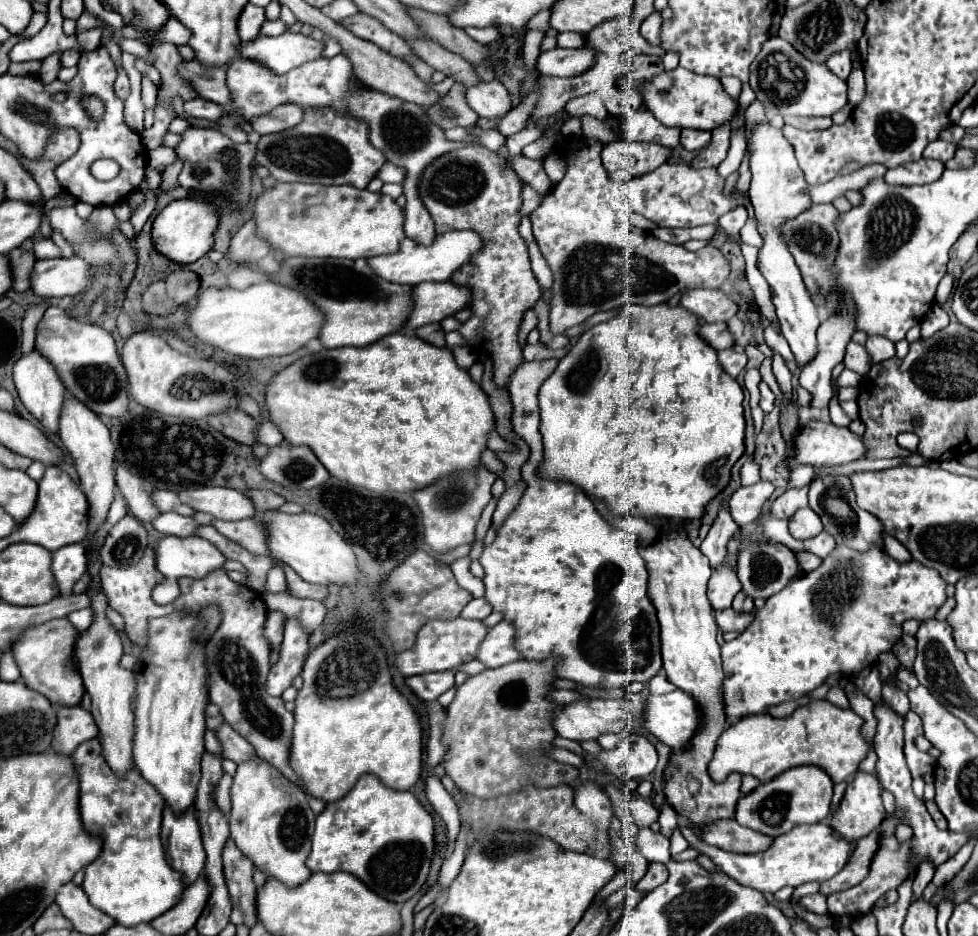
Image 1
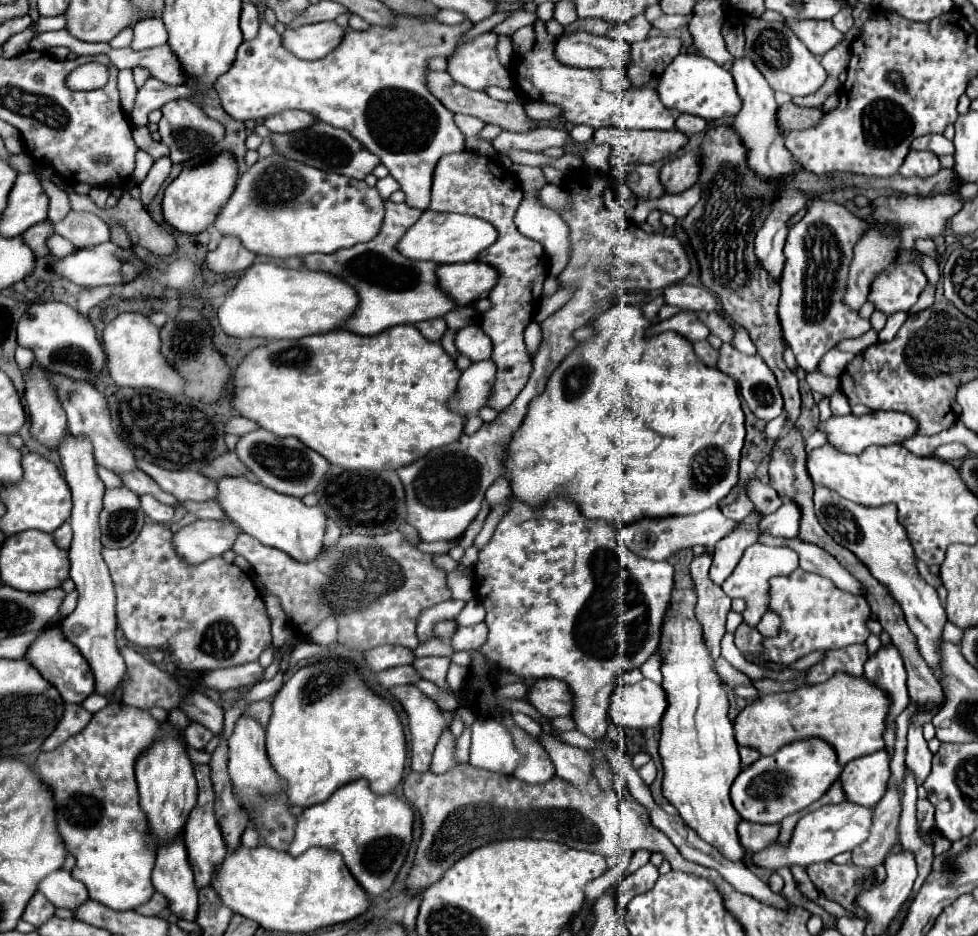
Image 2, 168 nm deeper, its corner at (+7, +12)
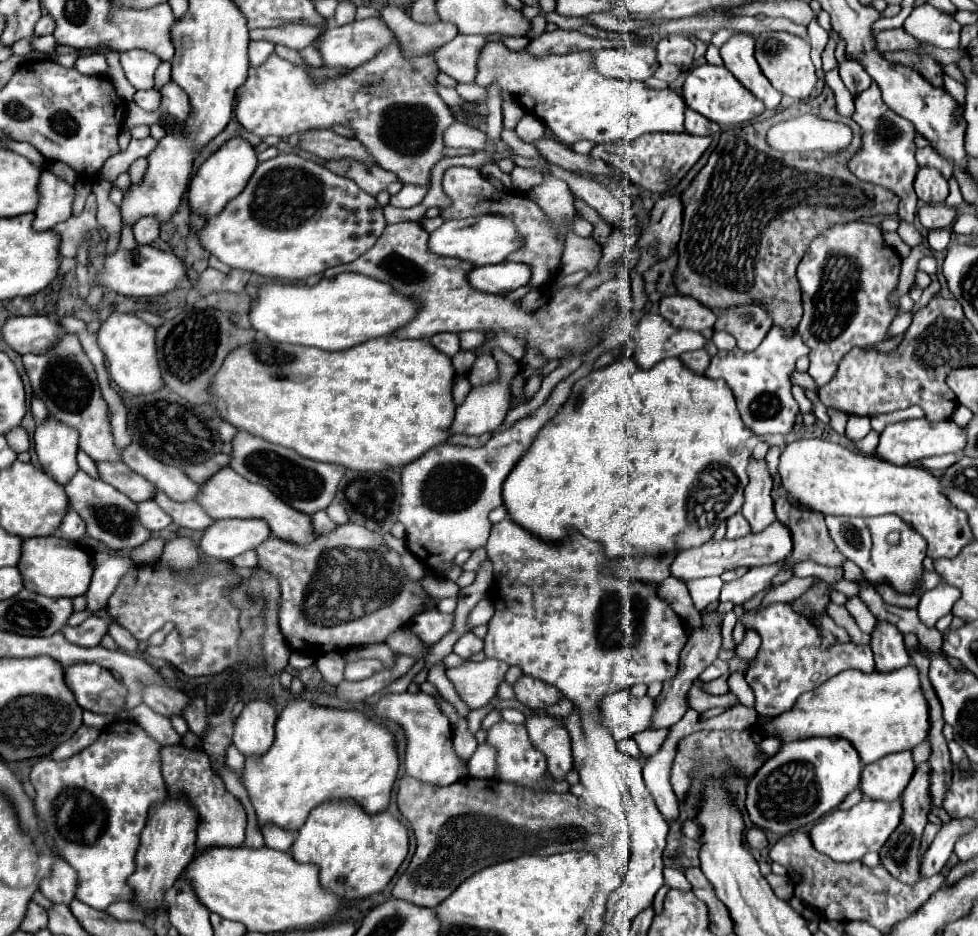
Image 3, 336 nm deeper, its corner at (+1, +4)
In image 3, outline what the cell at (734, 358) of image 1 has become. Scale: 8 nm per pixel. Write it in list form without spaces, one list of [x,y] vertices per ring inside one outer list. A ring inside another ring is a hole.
[[[695,350],[695,352],[685,352],[685,354],[681,354],[681,360],[683,360],[683,364],[689,366],[693,372],[703,374],[703,372],[707,370],[711,358],[709,358],[709,354],[707,354],[705,350]]]

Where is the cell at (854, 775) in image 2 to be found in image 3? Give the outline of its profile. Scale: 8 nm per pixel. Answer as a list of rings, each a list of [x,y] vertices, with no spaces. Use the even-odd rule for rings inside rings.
[[[897,752],[863,766],[861,792],[869,800],[897,800],[905,790],[915,764],[911,752]]]

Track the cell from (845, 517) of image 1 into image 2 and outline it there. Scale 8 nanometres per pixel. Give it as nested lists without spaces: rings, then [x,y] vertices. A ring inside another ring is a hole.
[[[815,488],[815,514],[823,530],[837,544],[843,544],[859,560],[863,560],[863,564],[871,570],[873,578],[879,580],[899,602],[911,632],[915,632],[919,640],[923,658],[927,660],[929,668],[935,670],[935,640],[941,640],[943,624],[947,618],[943,616],[943,606],[937,598],[937,590],[929,586],[917,572],[915,552],[905,526],[897,520],[897,508],[893,504],[863,508],[859,504],[843,500],[837,492],[831,492],[829,488]]]

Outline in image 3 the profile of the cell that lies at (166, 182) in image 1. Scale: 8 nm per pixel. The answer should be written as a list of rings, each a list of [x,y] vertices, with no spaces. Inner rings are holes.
[[[153,216],[141,218],[133,226],[133,234],[139,244],[153,244],[155,240],[159,240],[159,224],[157,224],[157,220],[153,220]]]

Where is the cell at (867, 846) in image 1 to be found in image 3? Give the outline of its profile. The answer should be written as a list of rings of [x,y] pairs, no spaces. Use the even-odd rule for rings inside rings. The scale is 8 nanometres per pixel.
[[[919,764],[907,784],[907,788],[901,794],[901,804],[903,804],[903,814],[901,814],[901,824],[897,826],[897,830],[893,832],[893,836],[889,836],[889,840],[885,842],[885,846],[879,850],[879,858],[881,858],[881,866],[887,868],[887,872],[905,882],[905,884],[915,884],[919,880],[919,842],[921,842],[921,834],[923,828],[927,824],[927,812],[929,812],[929,764]]]

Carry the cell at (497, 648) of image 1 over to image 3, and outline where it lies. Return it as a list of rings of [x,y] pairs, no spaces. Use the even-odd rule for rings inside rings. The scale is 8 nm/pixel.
[[[467,632],[465,636],[461,636],[459,640],[457,640],[457,644],[453,646],[453,652],[455,654],[459,654],[461,658],[471,658],[473,654],[477,654],[477,652],[481,652],[483,650],[483,640],[481,638],[477,638],[473,632]]]

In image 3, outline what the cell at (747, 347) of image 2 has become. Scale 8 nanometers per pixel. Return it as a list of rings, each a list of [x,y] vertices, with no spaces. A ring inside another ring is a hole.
[[[735,306],[717,314],[715,330],[725,330],[737,340],[737,348],[753,352],[767,336],[771,320],[761,306]]]

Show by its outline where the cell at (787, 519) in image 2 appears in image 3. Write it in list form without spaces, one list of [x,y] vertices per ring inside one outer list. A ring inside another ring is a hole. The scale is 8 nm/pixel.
[[[777,520],[773,524],[769,524],[763,532],[759,534],[749,534],[737,540],[721,540],[721,542],[709,542],[703,544],[701,548],[691,548],[681,552],[675,562],[671,564],[671,576],[687,582],[693,578],[705,578],[705,576],[721,576],[725,570],[733,570],[737,566],[763,566],[763,564],[773,564],[779,560],[785,560],[789,556],[789,552],[793,550],[793,542],[789,532],[785,532],[785,528],[781,528],[781,524],[777,524]]]

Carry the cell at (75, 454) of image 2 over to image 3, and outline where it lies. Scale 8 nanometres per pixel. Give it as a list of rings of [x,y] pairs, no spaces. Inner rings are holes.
[[[89,616],[85,622],[81,622],[79,626],[71,628],[71,626],[65,626],[63,628],[63,636],[77,644],[77,646],[83,646],[83,648],[93,648],[93,646],[99,646],[103,636],[109,632],[109,624],[113,620],[107,618],[107,616]]]

